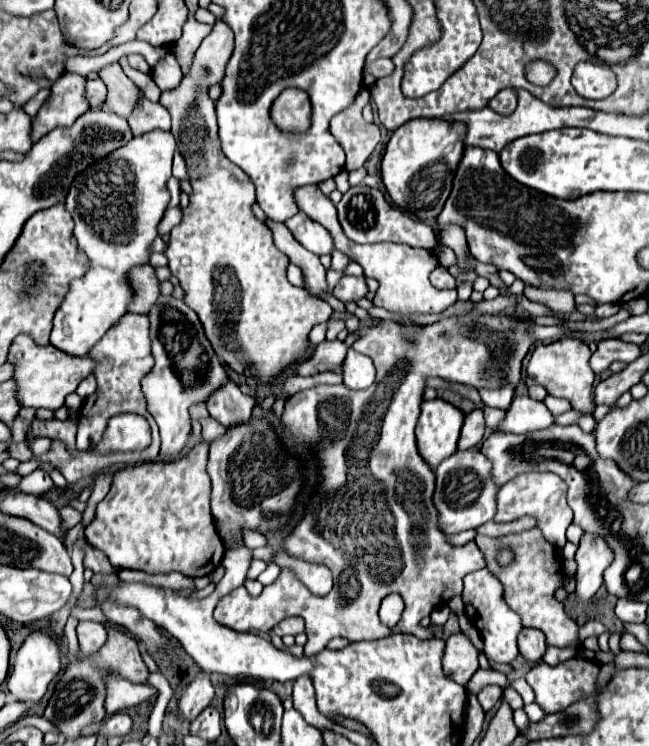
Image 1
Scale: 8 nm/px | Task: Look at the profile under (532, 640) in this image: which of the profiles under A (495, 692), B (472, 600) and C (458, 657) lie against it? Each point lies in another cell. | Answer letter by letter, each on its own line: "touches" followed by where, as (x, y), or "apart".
A: apart
B: touches (517, 641)
C: apart

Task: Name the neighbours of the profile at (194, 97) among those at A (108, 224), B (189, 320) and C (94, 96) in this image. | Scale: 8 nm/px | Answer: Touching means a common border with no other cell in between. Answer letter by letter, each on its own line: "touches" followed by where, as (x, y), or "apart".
A: touches (175, 139)
B: touches (203, 330)
C: apart

